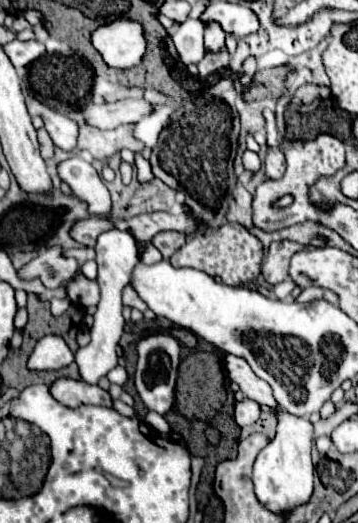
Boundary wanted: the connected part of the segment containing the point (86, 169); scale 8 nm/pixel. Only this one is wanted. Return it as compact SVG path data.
M71 156L69 160L57 166L57 174L61 176L61 180L65 180L71 186L71 190L81 200L89 204L91 214L107 214L111 210L109 192L101 176L95 172L95 168L89 162Z

